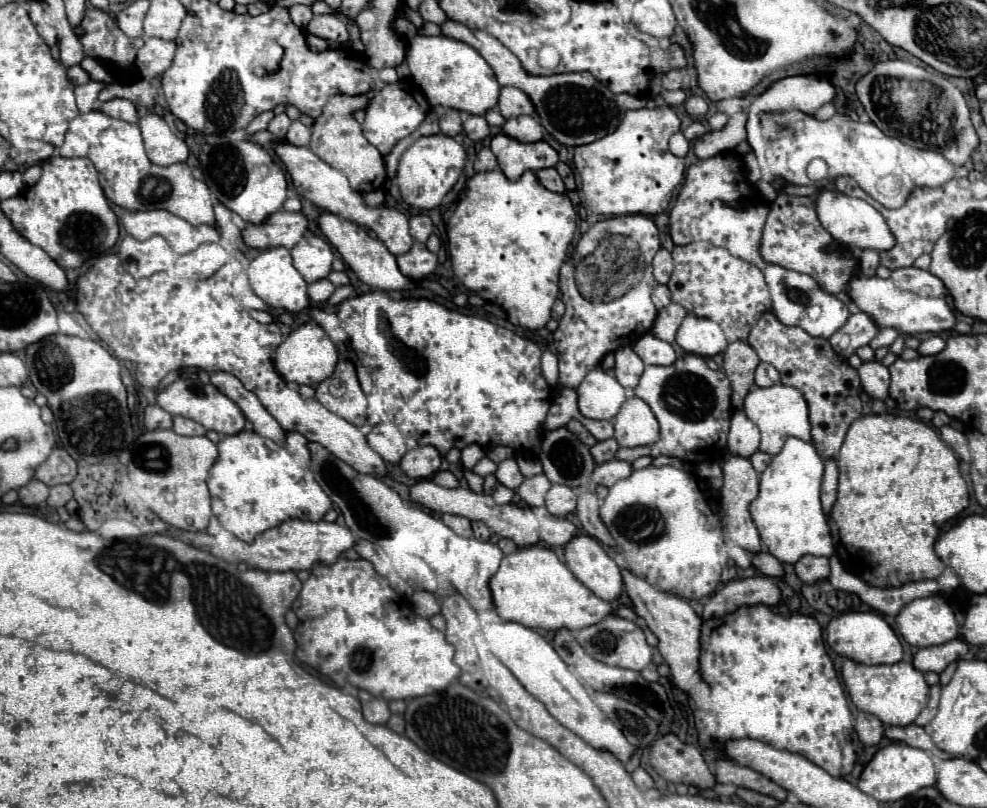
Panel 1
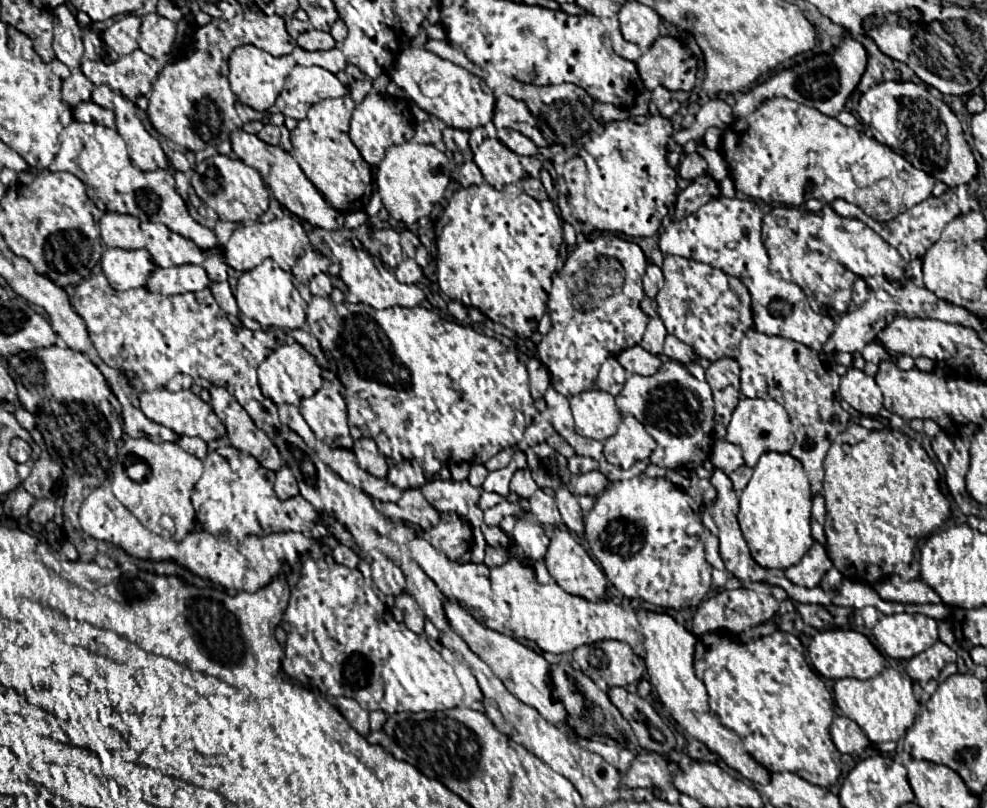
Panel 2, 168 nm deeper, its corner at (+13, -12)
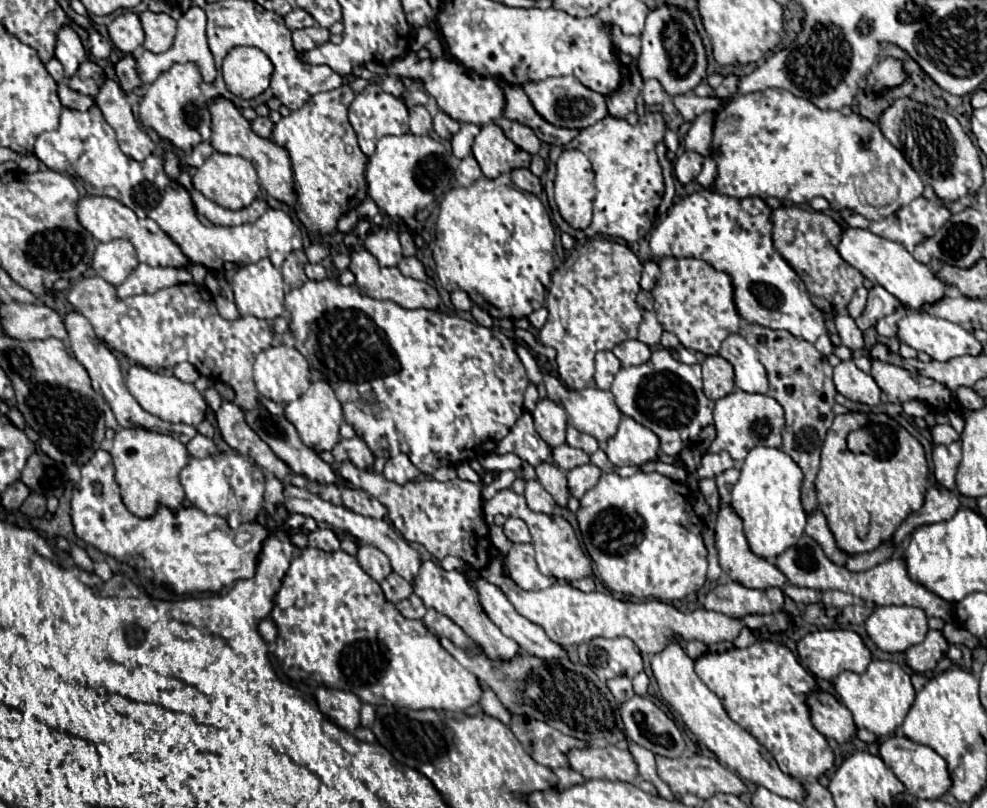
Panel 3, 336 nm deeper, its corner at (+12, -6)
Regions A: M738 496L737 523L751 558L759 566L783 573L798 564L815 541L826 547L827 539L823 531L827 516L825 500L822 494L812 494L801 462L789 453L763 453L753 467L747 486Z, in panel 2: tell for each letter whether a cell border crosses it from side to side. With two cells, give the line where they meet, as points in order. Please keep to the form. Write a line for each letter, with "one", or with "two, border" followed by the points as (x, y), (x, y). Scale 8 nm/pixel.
A: two, border (814, 495), (811, 499), (810, 528), (812, 537), (815, 540)

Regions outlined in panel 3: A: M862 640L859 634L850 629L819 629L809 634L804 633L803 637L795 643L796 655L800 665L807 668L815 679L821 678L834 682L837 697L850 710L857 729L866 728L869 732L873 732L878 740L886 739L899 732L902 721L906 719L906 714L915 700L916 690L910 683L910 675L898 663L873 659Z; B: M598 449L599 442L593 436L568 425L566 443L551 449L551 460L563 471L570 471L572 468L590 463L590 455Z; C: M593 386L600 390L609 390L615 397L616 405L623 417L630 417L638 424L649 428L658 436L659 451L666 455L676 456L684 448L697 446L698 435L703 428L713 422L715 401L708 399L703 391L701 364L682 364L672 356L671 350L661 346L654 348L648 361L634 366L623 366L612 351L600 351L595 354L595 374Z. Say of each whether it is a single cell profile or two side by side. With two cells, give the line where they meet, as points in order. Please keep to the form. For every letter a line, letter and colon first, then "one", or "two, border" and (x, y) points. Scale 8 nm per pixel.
A: two, border (873, 660), (862, 673), (844, 670), (833, 681)
B: two, border (564, 443), (582, 449), (589, 455)
C: two, border (623, 367), (613, 376), (609, 389)

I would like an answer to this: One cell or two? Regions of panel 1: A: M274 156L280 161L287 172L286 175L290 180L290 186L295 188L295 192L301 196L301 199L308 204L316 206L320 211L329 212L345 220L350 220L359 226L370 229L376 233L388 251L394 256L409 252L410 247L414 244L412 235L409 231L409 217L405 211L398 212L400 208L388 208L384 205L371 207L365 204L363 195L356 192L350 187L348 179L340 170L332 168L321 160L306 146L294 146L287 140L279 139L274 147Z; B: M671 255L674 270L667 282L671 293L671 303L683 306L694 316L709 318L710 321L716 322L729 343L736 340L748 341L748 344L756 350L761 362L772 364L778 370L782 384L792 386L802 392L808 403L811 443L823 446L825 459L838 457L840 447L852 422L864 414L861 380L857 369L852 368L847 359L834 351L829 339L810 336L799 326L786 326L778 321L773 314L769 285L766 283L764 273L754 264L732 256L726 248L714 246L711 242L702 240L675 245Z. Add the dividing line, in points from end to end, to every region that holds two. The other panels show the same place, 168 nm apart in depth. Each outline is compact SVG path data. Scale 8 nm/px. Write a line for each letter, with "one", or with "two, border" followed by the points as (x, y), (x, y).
A: one
B: two, border (772, 311), (767, 310), (755, 322), (746, 338), (747, 340)

